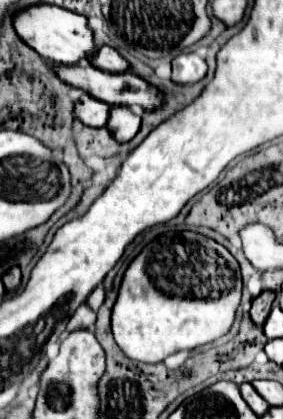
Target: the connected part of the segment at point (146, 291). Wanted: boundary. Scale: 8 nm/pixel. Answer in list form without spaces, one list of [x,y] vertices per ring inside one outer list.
[[[168,231],[144,245],[128,265],[112,309],[112,333],[130,359],[160,363],[172,353],[224,337],[240,297],[240,267],[224,245],[196,231]]]

